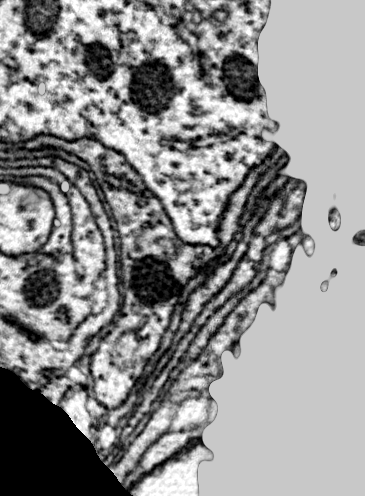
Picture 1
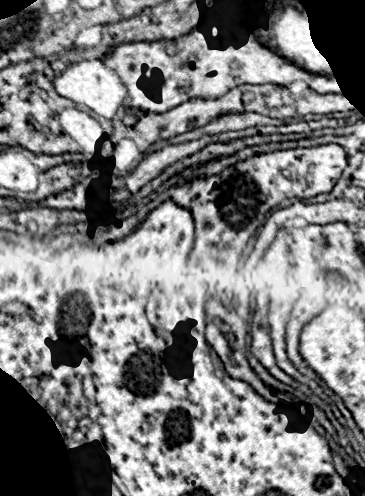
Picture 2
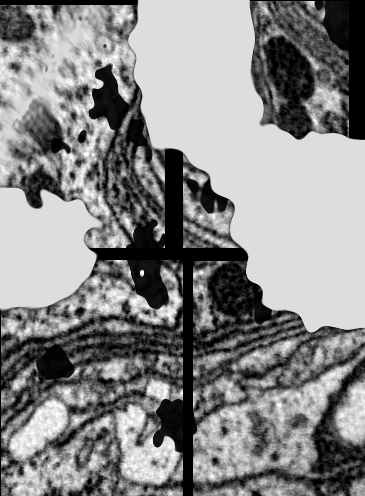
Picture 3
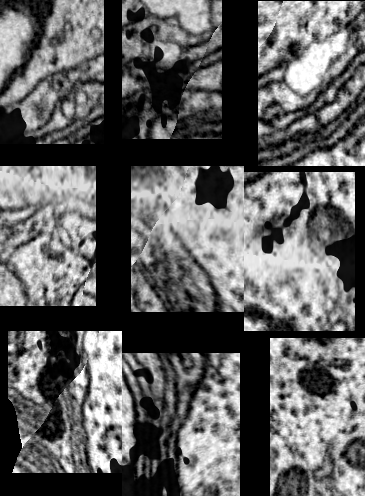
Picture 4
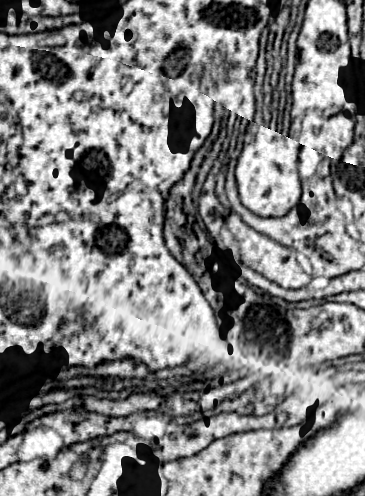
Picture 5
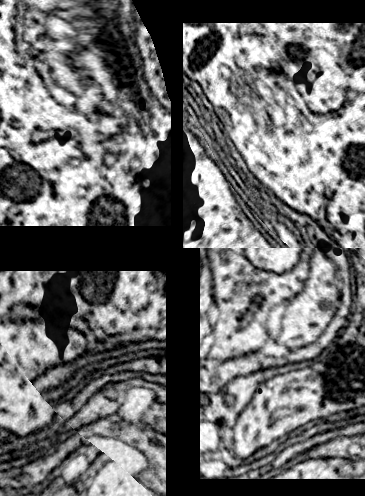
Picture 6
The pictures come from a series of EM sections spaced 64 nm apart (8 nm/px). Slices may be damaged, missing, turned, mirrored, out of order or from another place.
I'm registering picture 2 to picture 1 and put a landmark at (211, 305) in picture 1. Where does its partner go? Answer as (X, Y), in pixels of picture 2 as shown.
(211, 147)

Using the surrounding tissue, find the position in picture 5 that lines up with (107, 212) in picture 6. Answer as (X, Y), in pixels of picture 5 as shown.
(21, 291)

